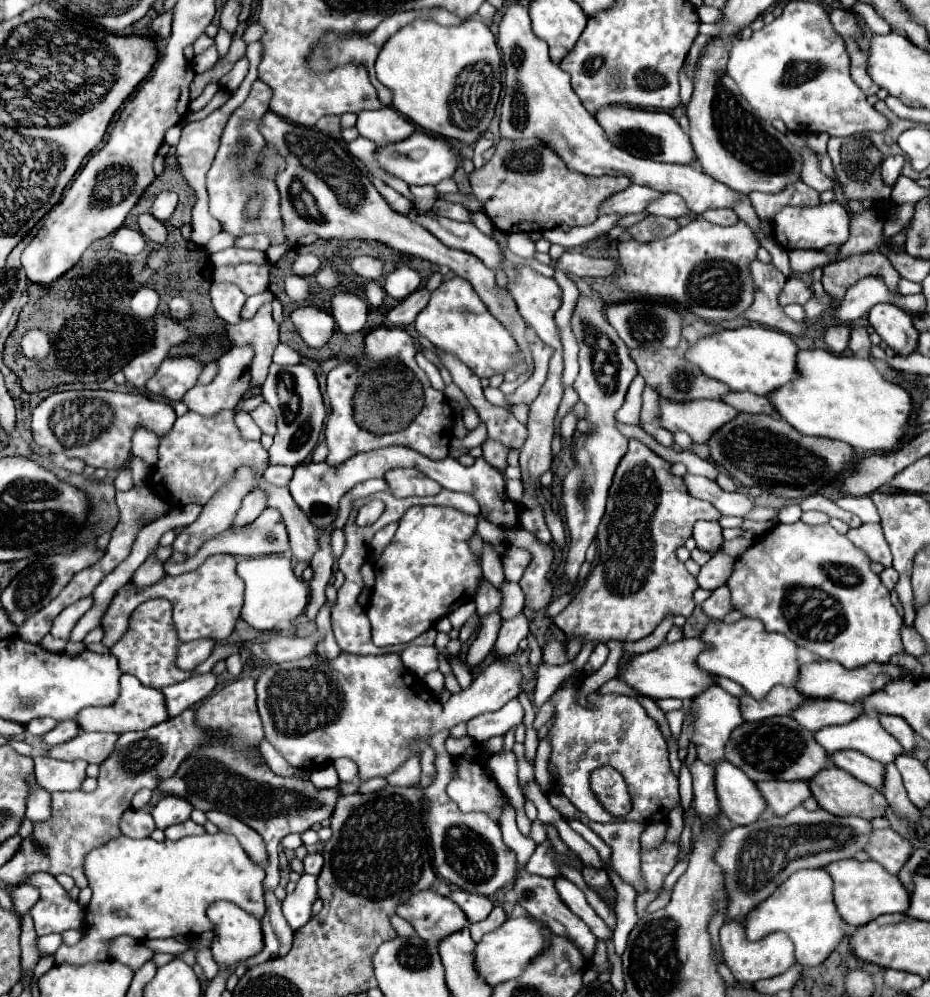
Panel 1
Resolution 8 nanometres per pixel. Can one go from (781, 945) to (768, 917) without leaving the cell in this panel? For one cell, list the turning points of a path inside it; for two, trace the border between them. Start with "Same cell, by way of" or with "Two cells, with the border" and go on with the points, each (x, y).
Two cells, with the border (745, 917), (743, 927), (745, 937), (749, 941), (760, 941), (771, 933), (786, 933), (794, 945), (796, 964)

